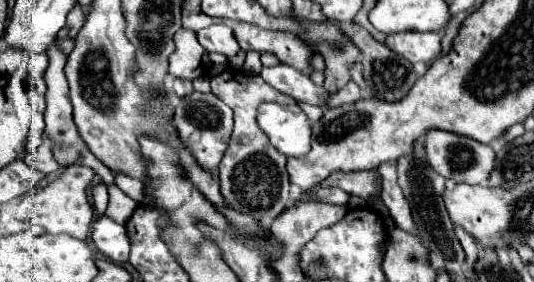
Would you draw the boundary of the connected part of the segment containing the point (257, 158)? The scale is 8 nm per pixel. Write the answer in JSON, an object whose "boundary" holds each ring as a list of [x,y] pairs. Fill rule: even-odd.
{"boundary":[[[229,69],[213,77],[211,91],[223,103],[227,103],[235,115],[235,129],[229,139],[229,149],[225,151],[225,157],[219,165],[221,195],[225,199],[225,205],[239,213],[247,213],[259,219],[263,225],[271,225],[273,219],[285,209],[285,205],[291,199],[291,193],[289,193],[291,183],[285,169],[287,157],[269,143],[265,133],[257,127],[255,115],[257,115],[257,105],[263,101],[285,103],[285,101],[295,101],[295,99],[279,93],[277,89],[271,89],[271,85],[263,81],[263,77],[245,75],[241,69]]]}

